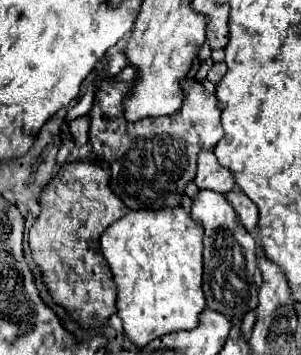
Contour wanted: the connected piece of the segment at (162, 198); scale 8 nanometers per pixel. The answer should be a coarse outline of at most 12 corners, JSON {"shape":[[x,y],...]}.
{"shape":[[102,80],[88,144],[128,210],[182,204],[222,106],[124,122]]}

